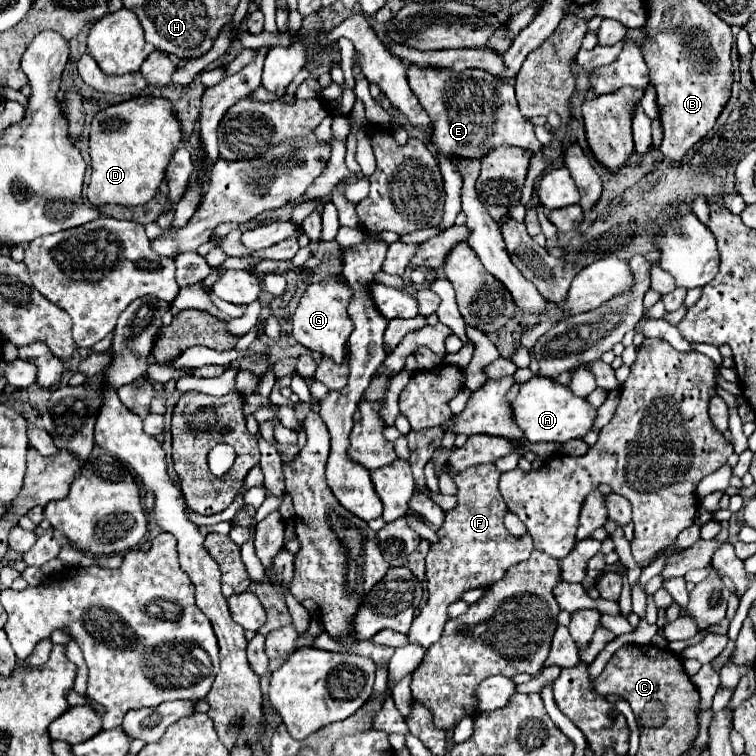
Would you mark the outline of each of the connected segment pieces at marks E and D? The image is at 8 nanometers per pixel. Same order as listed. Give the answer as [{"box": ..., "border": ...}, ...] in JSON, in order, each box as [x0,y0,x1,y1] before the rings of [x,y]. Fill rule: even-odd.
[{"box":[408,65,542,231],"border":[[[416,65],[408,67],[408,83],[420,105],[428,111],[432,119],[432,143],[438,151],[438,163],[444,177],[444,215],[440,221],[440,231],[454,225],[456,215],[460,213],[460,173],[456,165],[452,165],[450,157],[466,157],[466,159],[482,159],[482,155],[498,145],[516,145],[528,151],[540,151],[542,145],[534,135],[534,125],[520,115],[514,87],[504,83],[502,79],[482,71],[440,71],[440,69],[420,69]]]},{"box":[86,97,180,207],"border":[[[136,97],[98,111],[90,125],[92,177],[86,193],[88,201],[96,207],[108,203],[146,205],[162,185],[164,169],[180,145],[180,123],[166,99]]]}]

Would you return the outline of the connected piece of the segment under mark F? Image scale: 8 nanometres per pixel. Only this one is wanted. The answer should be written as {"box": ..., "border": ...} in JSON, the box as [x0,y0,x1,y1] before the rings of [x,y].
{"box":[408,463,532,649],"border":[[[488,463],[468,467],[462,473],[452,475],[452,479],[458,485],[458,507],[446,513],[446,521],[438,529],[440,541],[430,547],[430,553],[426,557],[428,601],[408,631],[408,641],[418,643],[424,649],[440,639],[442,629],[448,621],[446,609],[458,601],[460,593],[474,587],[486,587],[492,581],[502,579],[508,567],[526,561],[532,551],[530,535],[514,537],[504,527],[504,515],[508,513],[508,507],[498,491],[500,471],[496,465]]]}

